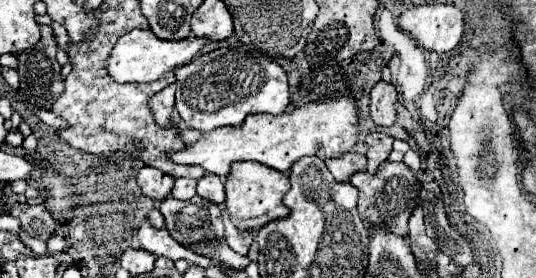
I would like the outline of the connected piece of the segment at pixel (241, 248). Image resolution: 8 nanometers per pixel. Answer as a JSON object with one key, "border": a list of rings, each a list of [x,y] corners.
{"border":[[[223,210],[223,224],[225,224],[225,242],[229,244],[229,248],[241,256],[247,256],[249,246],[253,242],[253,232],[237,232],[237,228],[233,228],[231,220],[225,216],[225,210]]]}

